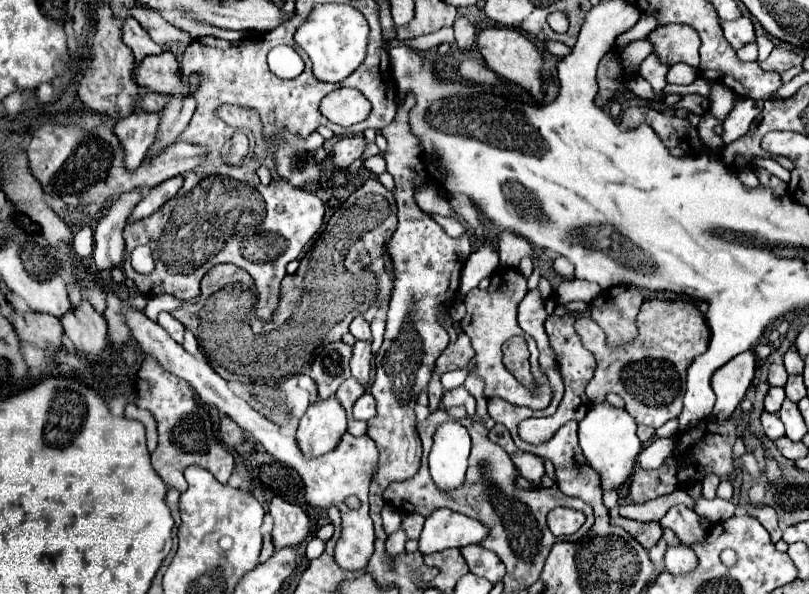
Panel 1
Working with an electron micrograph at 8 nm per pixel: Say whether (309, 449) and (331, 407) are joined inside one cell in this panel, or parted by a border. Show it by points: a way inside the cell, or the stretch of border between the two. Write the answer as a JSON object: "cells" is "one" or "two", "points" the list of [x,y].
{"cells":"one","points":[[306,436]]}

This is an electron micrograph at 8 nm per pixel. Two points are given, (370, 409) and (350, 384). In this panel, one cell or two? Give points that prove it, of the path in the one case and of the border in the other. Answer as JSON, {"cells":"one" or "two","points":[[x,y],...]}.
{"cells":"two","points":[[352,418],[351,411],[354,407],[354,404],[358,401],[358,398],[360,398],[360,396],[363,396],[365,394]]}

